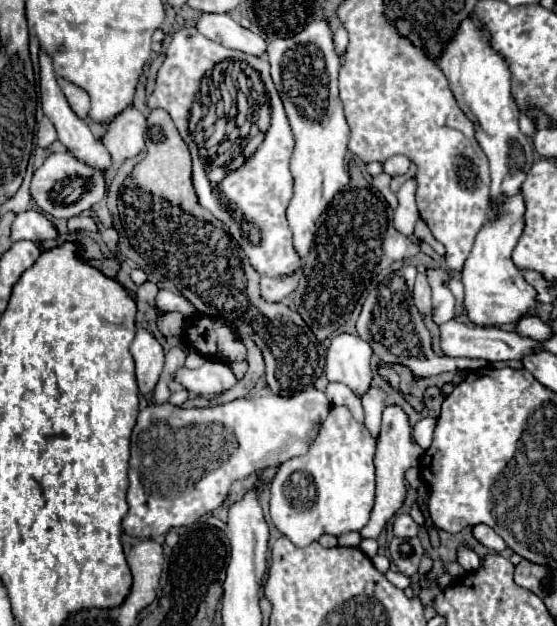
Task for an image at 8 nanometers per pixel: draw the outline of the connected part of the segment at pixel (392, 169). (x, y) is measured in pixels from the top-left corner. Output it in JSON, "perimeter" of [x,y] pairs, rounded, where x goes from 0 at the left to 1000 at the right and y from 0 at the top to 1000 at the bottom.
{"perimeter":[[[709,249],[709,252],[698,252],[688,265],[691,265],[691,275],[698,281],[713,281],[713,278],[727,278],[734,272],[734,252],[727,249]]]}

